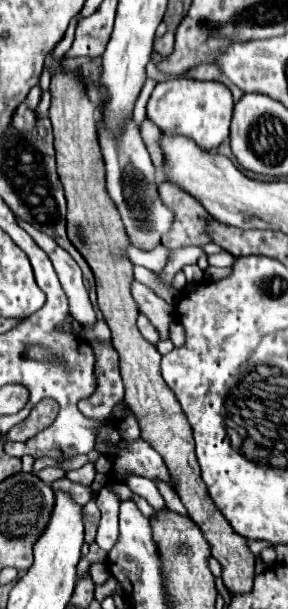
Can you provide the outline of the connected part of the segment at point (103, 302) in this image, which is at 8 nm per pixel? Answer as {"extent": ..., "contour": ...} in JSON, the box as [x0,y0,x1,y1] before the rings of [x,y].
{"extent":[50,70,254,592],"contour":[[[80,70],[76,72],[56,72],[50,84],[52,104],[50,104],[50,120],[54,128],[54,146],[56,146],[56,162],[60,182],[64,186],[66,202],[68,202],[68,238],[78,248],[78,252],[88,262],[96,280],[98,308],[104,314],[104,320],[112,332],[112,344],[120,354],[120,372],[126,388],[126,404],[136,414],[142,440],[146,440],[168,464],[170,476],[178,484],[178,496],[186,506],[190,518],[202,530],[206,542],[210,544],[210,554],[222,566],[222,580],[228,592],[250,592],[254,584],[254,556],[248,550],[246,538],[236,534],[224,514],[212,504],[204,482],[200,480],[200,466],[196,464],[192,428],[174,396],[174,392],[164,384],[160,374],[160,352],[154,344],[150,344],[140,330],[136,328],[138,308],[132,300],[132,262],[124,256],[124,248],[128,248],[128,236],[120,214],[116,212],[114,202],[106,192],[104,180],[104,160],[98,144],[96,132],[96,104],[86,96],[84,84],[80,84]]]}

